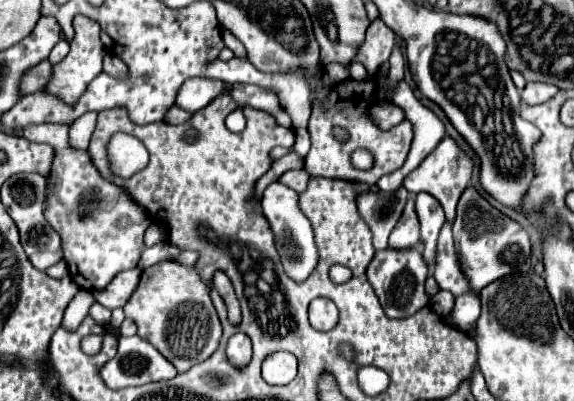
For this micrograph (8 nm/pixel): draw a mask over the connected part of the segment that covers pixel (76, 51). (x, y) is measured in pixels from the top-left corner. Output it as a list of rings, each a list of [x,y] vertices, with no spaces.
[[[74,17],[74,39],[70,41],[70,53],[52,67],[52,79],[50,83],[46,83],[46,87],[42,89],[44,93],[52,95],[52,97],[58,97],[62,99],[64,103],[72,105],[80,99],[80,95],[86,91],[88,83],[102,73],[102,57],[106,55],[104,51],[104,45],[100,43],[100,27],[96,21],[88,19],[88,17]]]

